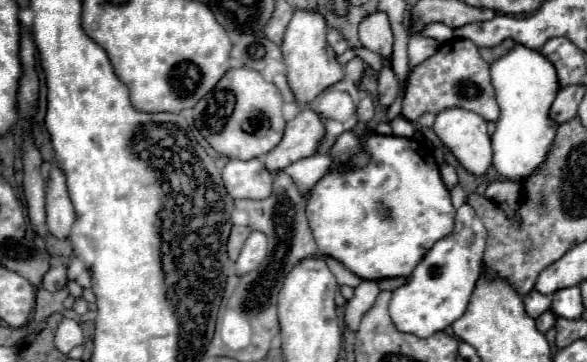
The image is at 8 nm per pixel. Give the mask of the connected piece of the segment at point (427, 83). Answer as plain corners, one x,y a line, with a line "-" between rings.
453,38
451,42
445,42
437,50
437,54
427,58
409,74
409,86
403,98
401,114
409,122
415,122
423,112
437,114
439,110
451,106
473,110
491,122
499,118
499,106
495,100
495,90
491,86
489,64
481,58
477,46
471,40
463,40
463,38

